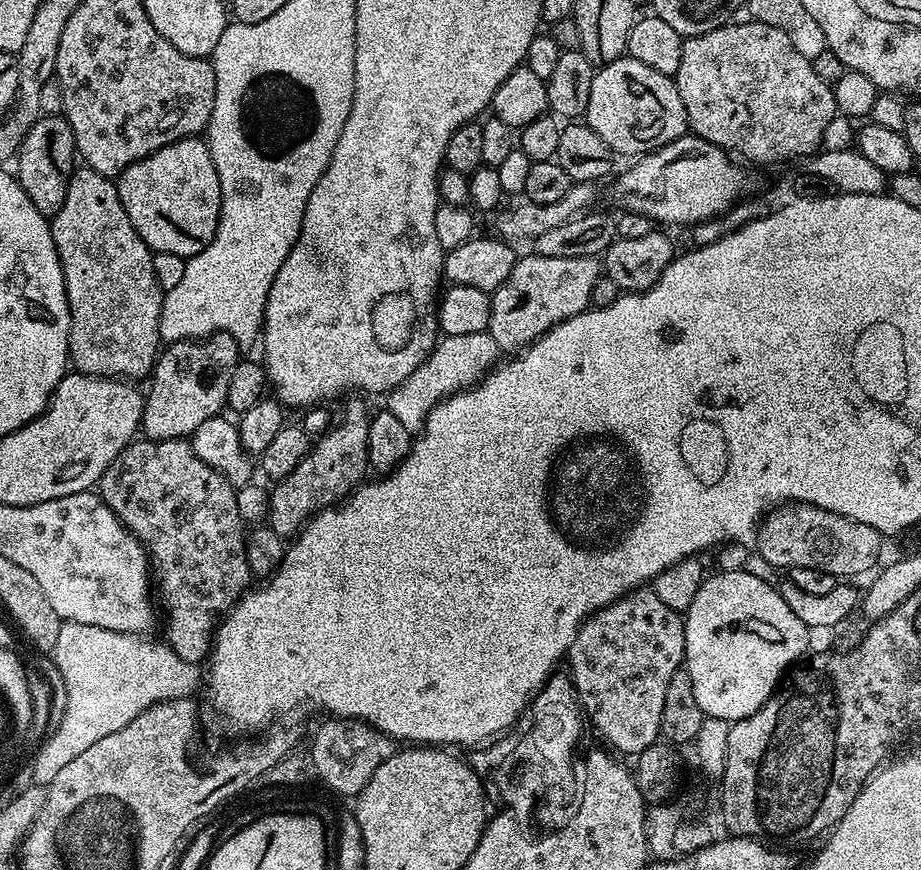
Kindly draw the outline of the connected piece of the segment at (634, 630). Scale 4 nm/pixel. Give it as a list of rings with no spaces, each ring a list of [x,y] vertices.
[[[648,586],[627,592],[620,600],[593,612],[566,653],[583,715],[594,725],[600,725],[603,729],[600,740],[617,753],[641,754],[661,739],[666,685],[683,662],[681,613],[670,610]]]

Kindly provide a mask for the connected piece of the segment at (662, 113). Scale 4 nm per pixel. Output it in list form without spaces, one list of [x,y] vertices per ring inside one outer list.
[[[630,55],[597,67],[590,82],[590,102],[586,102],[583,119],[590,130],[612,148],[613,153],[628,158],[639,158],[647,153],[655,152],[657,148],[674,142],[679,136],[689,131],[686,109],[682,104],[681,95],[676,89],[676,81],[666,74],[658,74],[658,70],[650,70]]]

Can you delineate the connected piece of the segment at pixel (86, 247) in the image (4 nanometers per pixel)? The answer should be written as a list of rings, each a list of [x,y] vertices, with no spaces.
[[[77,167],[68,181],[66,198],[50,223],[70,310],[68,354],[71,367],[86,376],[147,377],[162,348],[160,311],[164,297],[160,283],[154,278],[154,253],[142,242],[138,230],[134,230],[122,206],[122,198],[118,198],[115,183],[93,168]]]

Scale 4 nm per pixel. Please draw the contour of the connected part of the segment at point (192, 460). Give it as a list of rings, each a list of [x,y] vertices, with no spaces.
[[[137,438],[118,454],[118,458],[114,458],[114,462],[110,462],[110,466],[102,474],[98,485],[98,495],[104,499],[106,506],[110,506],[110,510],[114,510],[114,514],[124,523],[124,527],[130,529],[137,538],[140,539],[144,546],[145,552],[148,553],[151,571],[154,573],[154,588],[164,599],[164,604],[168,609],[162,612],[162,628],[164,624],[164,636],[169,648],[174,650],[174,654],[178,654],[178,658],[182,658],[191,664],[200,664],[209,659],[214,643],[214,633],[222,619],[222,617],[231,610],[231,608],[240,601],[241,596],[249,591],[250,583],[248,579],[254,576],[252,567],[248,565],[248,546],[246,543],[246,522],[238,514],[238,502],[236,501],[236,489],[230,486],[230,482],[224,477],[223,472],[214,470],[210,466],[206,466],[206,462],[202,462],[198,458],[198,454],[194,454],[191,443],[187,439],[183,440],[149,440],[147,438]]]

